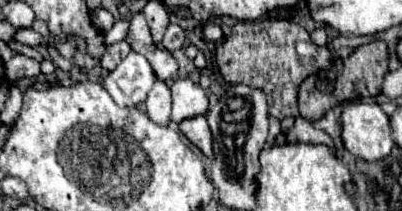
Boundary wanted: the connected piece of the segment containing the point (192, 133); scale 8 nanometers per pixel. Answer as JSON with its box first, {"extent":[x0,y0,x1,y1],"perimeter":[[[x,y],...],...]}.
{"extent":[179,116,213,160],"perimeter":[[[205,116],[189,118],[189,120],[181,122],[179,128],[181,128],[181,132],[183,132],[209,160],[213,160],[213,150],[211,150],[213,134],[211,134],[211,130],[209,130],[209,124],[207,124]]]}

